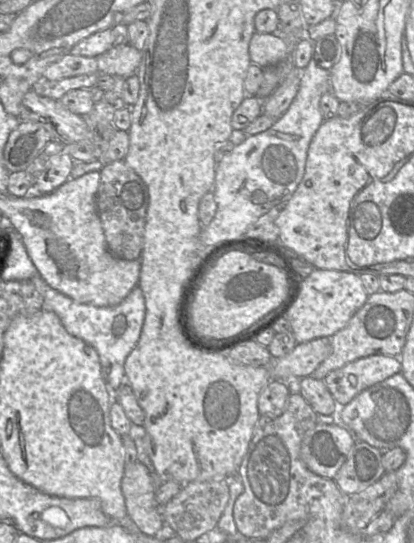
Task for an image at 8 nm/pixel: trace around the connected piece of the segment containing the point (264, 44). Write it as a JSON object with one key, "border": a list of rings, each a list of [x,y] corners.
{"border":[[[255,32],[249,43],[249,56],[253,64],[266,68],[287,57],[287,46],[275,34]]]}

